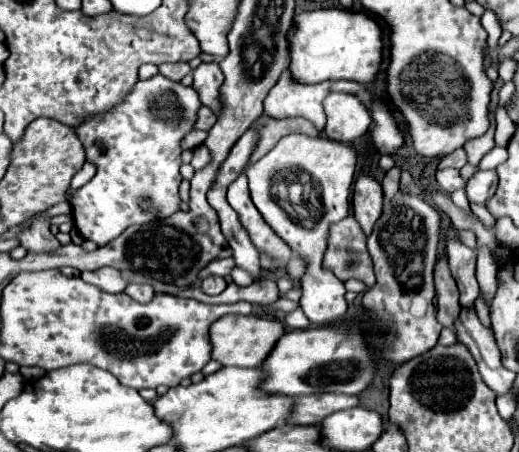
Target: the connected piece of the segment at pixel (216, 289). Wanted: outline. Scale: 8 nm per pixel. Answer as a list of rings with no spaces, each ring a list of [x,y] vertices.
[[[210,275],[210,277],[206,277],[206,279],[200,283],[200,287],[202,287],[202,291],[204,291],[206,295],[218,295],[218,293],[222,293],[222,291],[226,289],[226,281],[224,281],[224,277]]]

